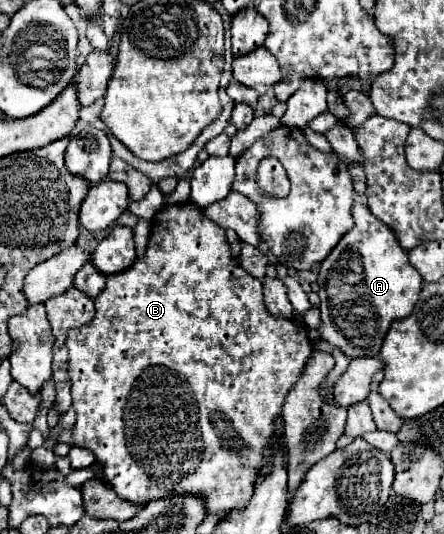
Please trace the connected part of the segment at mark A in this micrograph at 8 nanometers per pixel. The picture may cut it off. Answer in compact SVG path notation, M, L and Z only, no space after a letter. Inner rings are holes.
M354 202L352 216L354 228L342 236L320 264L318 296L322 300L322 328L312 334L320 334L348 358L378 356L390 322L406 318L412 312L424 280L408 262L408 254L396 240L394 230L378 222L366 204ZM352 260L358 262L358 266L350 266Z

